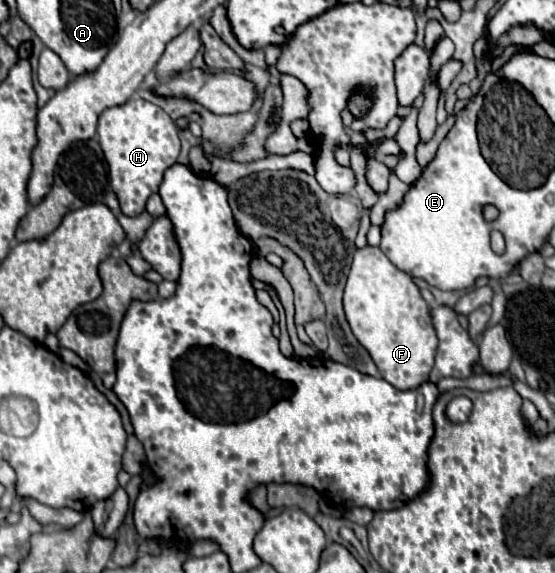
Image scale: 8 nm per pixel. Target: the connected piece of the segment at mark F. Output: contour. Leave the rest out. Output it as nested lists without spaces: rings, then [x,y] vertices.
[[[367,245],[355,253],[345,285],[343,307],[357,341],[371,353],[385,381],[397,389],[415,389],[429,379],[437,349],[429,305],[423,301],[411,277],[397,269],[379,247]]]

